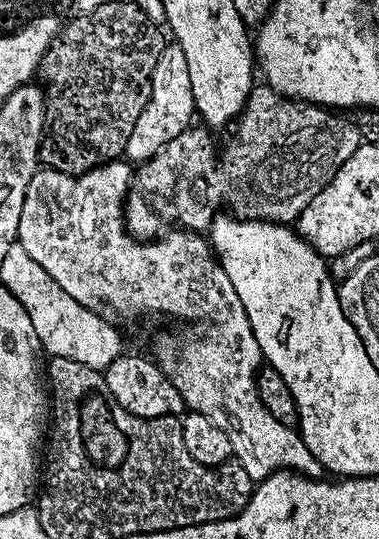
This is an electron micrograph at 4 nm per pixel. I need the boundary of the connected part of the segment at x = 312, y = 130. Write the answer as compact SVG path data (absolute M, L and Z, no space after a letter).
M266 83L256 84L247 96L247 108L234 126L235 138L227 145L227 157L219 157L218 151L211 146L211 137L207 134L210 132L206 128L188 127L181 135L177 135L177 139L165 143L157 155L138 166L133 177L133 188L125 202L125 224L128 230L139 239L154 238L160 232L155 209L159 213L167 213L171 209L182 228L207 231L222 210L219 209L222 205L232 205L236 209L232 210L243 219L294 222L309 199L313 199L313 195L320 193L331 182L341 163L345 163L345 159L349 159L349 155L353 155L361 143L360 126L343 117L346 116L322 105L284 97Z

